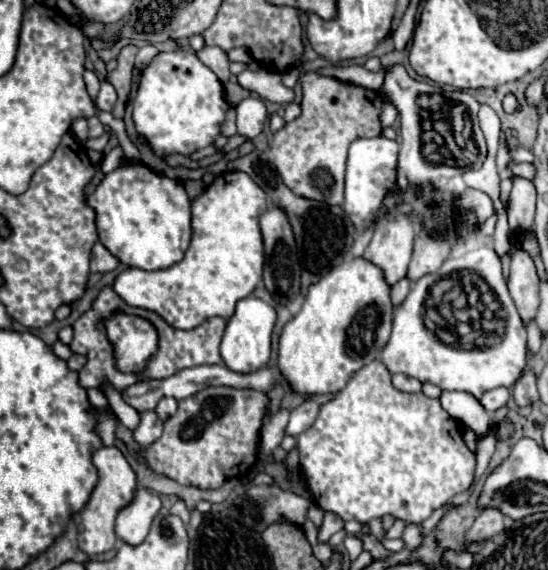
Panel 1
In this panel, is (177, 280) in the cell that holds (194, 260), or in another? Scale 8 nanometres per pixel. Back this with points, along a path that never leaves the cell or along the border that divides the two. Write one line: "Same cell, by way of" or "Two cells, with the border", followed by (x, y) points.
Same cell, by way of (187, 272)

